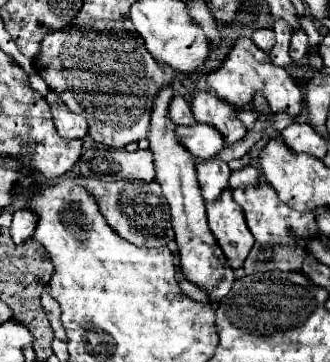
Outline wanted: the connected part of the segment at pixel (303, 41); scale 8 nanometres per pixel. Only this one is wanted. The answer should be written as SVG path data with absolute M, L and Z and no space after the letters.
M294 29L292 41L290 41L290 57L294 61L300 61L300 59L304 59L306 51L308 51L308 37L306 37L304 29Z

